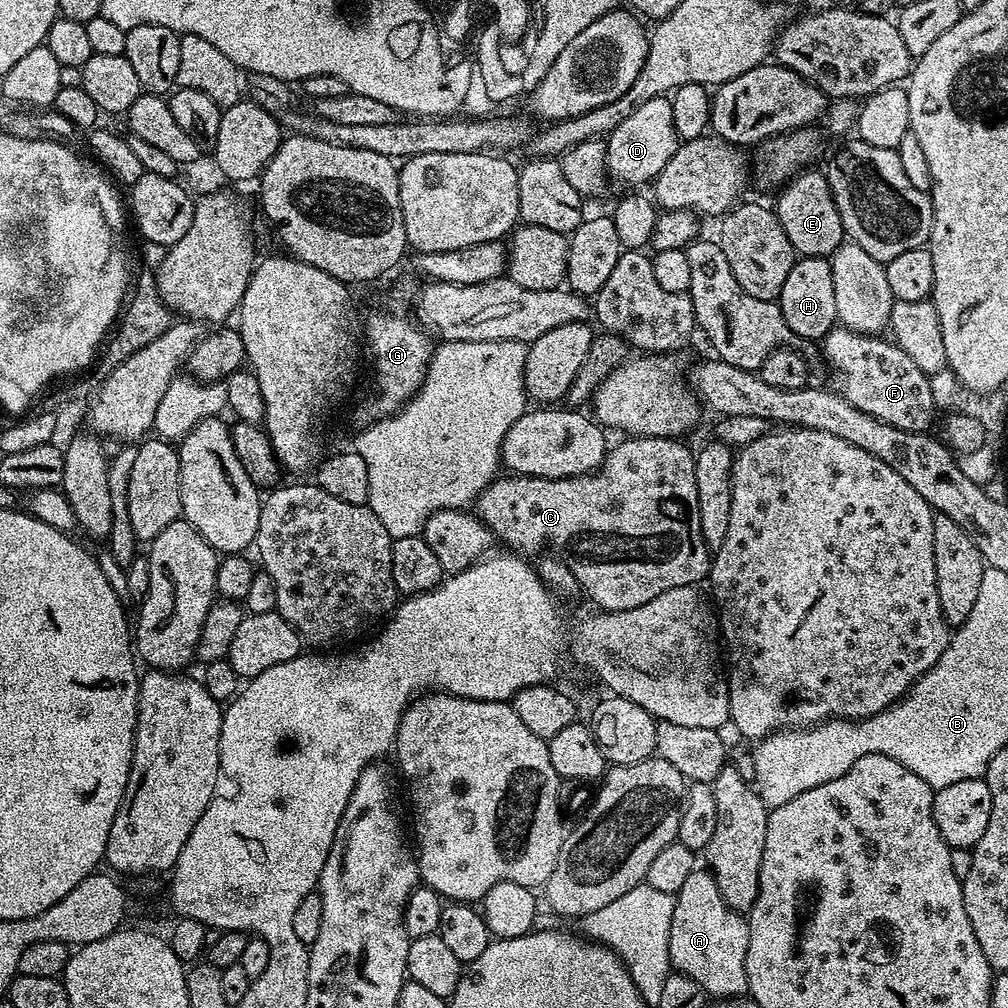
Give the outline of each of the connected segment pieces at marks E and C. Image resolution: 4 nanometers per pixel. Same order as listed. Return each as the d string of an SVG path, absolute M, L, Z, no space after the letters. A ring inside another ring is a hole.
M801 171L779 189L780 197L774 203L774 211L778 222L782 222L782 230L786 230L786 238L790 238L794 250L801 257L828 258L845 243L846 237L827 175L823 171L812 171Z
M633 436L624 438L621 444L614 443L607 449L607 455L596 471L588 472L581 476L558 477L551 480L546 477L524 476L517 474L504 474L487 484L483 492L474 501L474 512L481 523L492 532L497 541L505 540L507 547L513 553L523 554L532 558L543 553L549 544L551 551L559 556L565 566L574 574L577 585L596 603L597 609L606 612L617 612L618 610L630 610L650 602L658 594L662 594L671 588L681 588L687 584L696 586L700 579L707 577L710 572L710 550L702 538L702 522L698 514L698 482L694 482L694 466L696 457L693 449L680 444L679 439L666 436Z

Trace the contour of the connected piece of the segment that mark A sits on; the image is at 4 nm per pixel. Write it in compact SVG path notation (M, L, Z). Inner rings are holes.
M707 870L692 872L675 898L674 918L670 918L670 962L673 969L694 978L694 982L698 982L698 986L702 986L702 990L709 997L743 997L748 990L746 946L750 946L750 934L747 919L726 906L722 894L718 894L718 882L714 882L711 872Z

